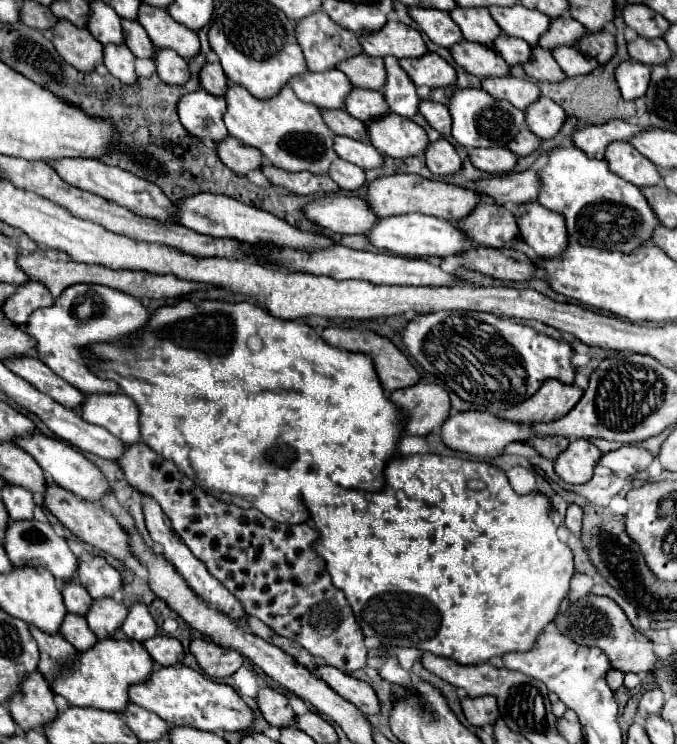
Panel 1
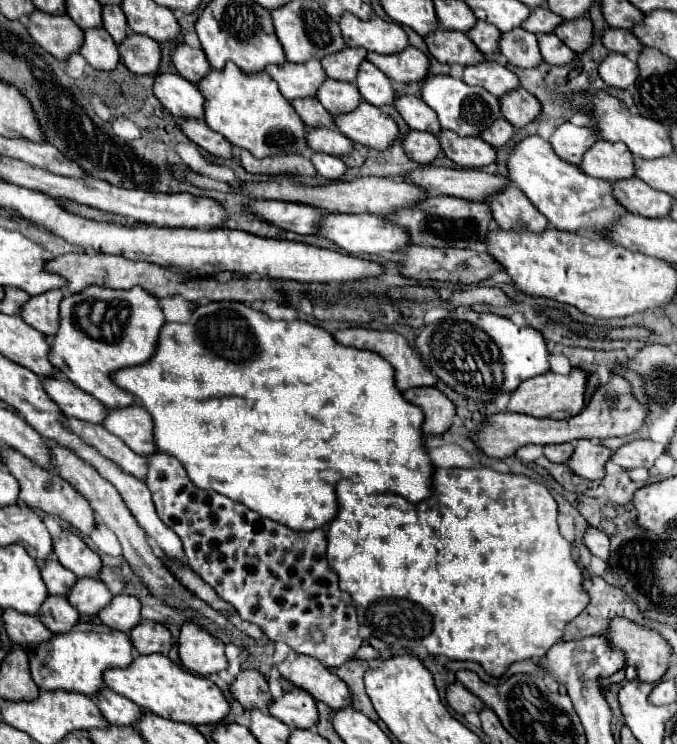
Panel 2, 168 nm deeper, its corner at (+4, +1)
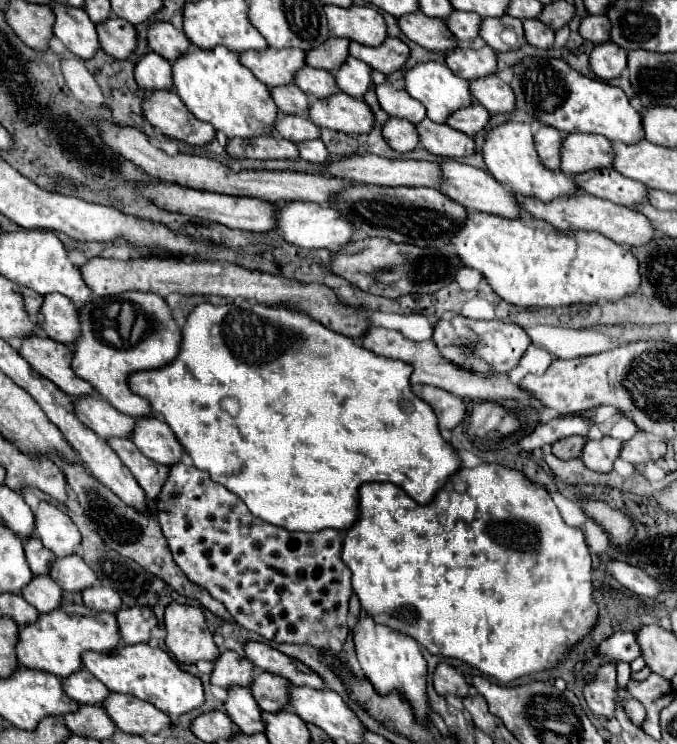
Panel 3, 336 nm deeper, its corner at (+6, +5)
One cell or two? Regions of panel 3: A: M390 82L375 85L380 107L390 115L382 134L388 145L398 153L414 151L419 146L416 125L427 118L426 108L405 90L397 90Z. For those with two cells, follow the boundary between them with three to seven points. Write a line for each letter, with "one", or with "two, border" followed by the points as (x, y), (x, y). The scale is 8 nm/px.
A: two, border (390, 117), (405, 118), (415, 125)

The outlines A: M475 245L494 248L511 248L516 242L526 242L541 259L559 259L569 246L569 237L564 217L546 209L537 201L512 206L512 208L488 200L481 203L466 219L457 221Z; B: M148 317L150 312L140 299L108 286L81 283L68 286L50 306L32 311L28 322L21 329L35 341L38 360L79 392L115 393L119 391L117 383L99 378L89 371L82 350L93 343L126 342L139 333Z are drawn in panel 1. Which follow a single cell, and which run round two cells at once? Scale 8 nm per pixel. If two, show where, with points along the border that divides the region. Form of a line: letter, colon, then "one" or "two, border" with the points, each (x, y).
A: two, border (512, 208), (511, 210), (523, 240)
B: one

